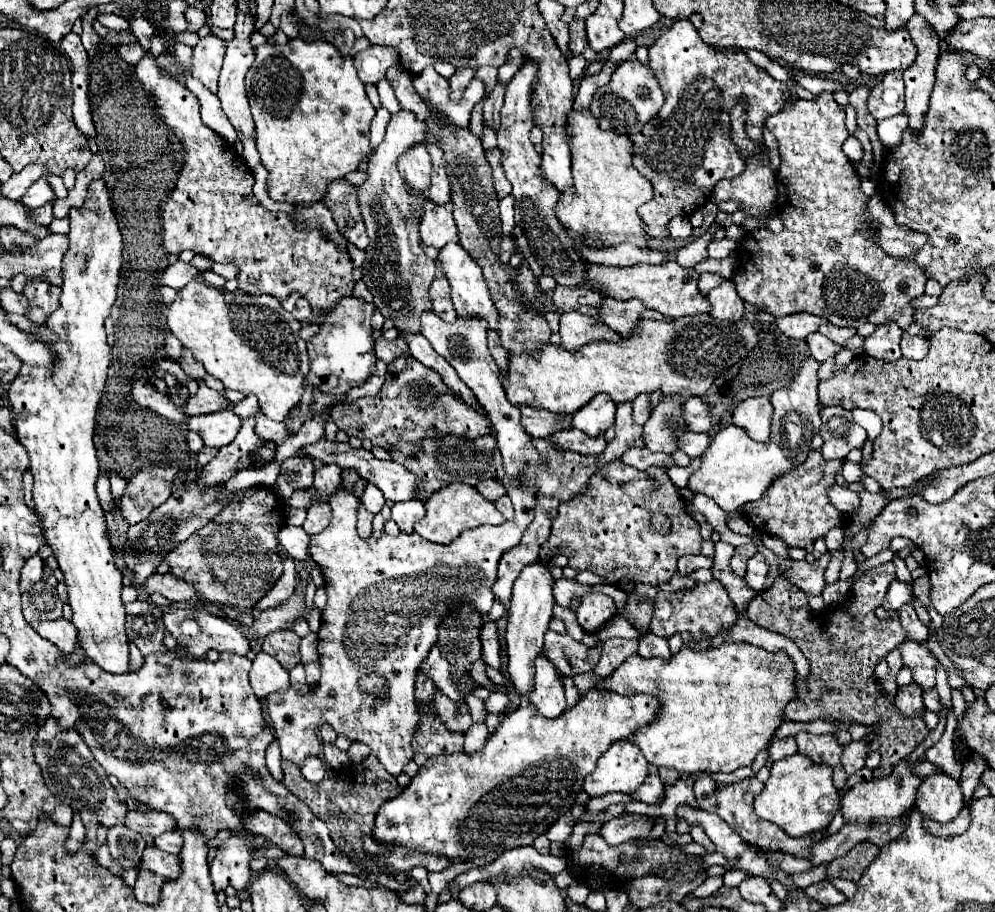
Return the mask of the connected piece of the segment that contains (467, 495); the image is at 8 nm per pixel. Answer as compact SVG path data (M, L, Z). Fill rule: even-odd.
M449 484L439 492L433 492L431 498L425 500L427 516L415 524L415 532L435 544L451 544L461 532L477 528L481 524L503 524L505 518L497 512L493 502L485 500L473 486L467 484Z

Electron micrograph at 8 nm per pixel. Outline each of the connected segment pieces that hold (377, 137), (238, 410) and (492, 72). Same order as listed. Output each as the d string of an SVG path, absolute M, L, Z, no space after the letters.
M377 110L375 118L373 118L373 122L371 122L371 146L373 146L373 148L377 148L377 144L383 140L387 124L389 124L389 120L381 118L381 110Z
M247 396L247 398L245 398L245 400L241 400L239 404L233 404L231 408L233 408L233 410L235 410L235 414L237 414L237 416L241 416L241 420L243 420L243 418L247 418L247 416L255 414L255 412L259 410L259 404L257 404L255 396Z
M481 66L481 68L475 72L475 76L485 82L485 86L487 86L485 96L487 96L487 94L491 92L491 88L495 86L495 82L497 82L497 68L493 68L493 66Z

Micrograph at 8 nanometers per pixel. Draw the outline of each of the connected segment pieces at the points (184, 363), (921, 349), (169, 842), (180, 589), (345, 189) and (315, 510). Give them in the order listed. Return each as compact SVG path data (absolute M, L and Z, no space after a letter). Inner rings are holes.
M183 350L183 358L179 360L179 366L183 368L183 372L195 380L203 380L205 378L205 368L193 360L193 354L189 350Z
M903 334L903 338L901 338L901 352L903 352L905 358L923 360L923 356L927 356L927 350L929 350L929 340L927 338Z
M171 830L171 832L163 834L163 836L157 836L153 840L153 844L157 848L169 852L169 854L179 854L181 852L181 846L183 846L183 834L179 830Z
M155 574L155 576L151 576L143 584L143 590L147 594L161 592L171 602L187 602L187 600L191 600L191 598L197 596L197 590L191 588L191 584L187 584L185 580L179 580L173 574Z
M335 180L329 184L323 202L331 210L339 232L343 232L343 236L347 236L347 240L353 242L357 248L367 248L367 234L363 228L359 200L355 192L357 186L351 186L345 180Z
M315 502L307 510L307 520L303 524L303 530L309 536L313 536L323 532L329 522L331 522L331 506L327 502Z

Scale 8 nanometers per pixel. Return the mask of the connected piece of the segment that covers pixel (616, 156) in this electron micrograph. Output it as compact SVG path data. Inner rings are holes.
M585 110L569 114L571 132L571 156L573 156L573 186L575 198L563 196L555 206L555 214L561 224L583 238L593 242L593 248L603 250L631 242L639 248L647 248L647 230L637 214L637 208L653 198L651 182L633 166L633 144L627 136L605 132L597 126L597 118Z

